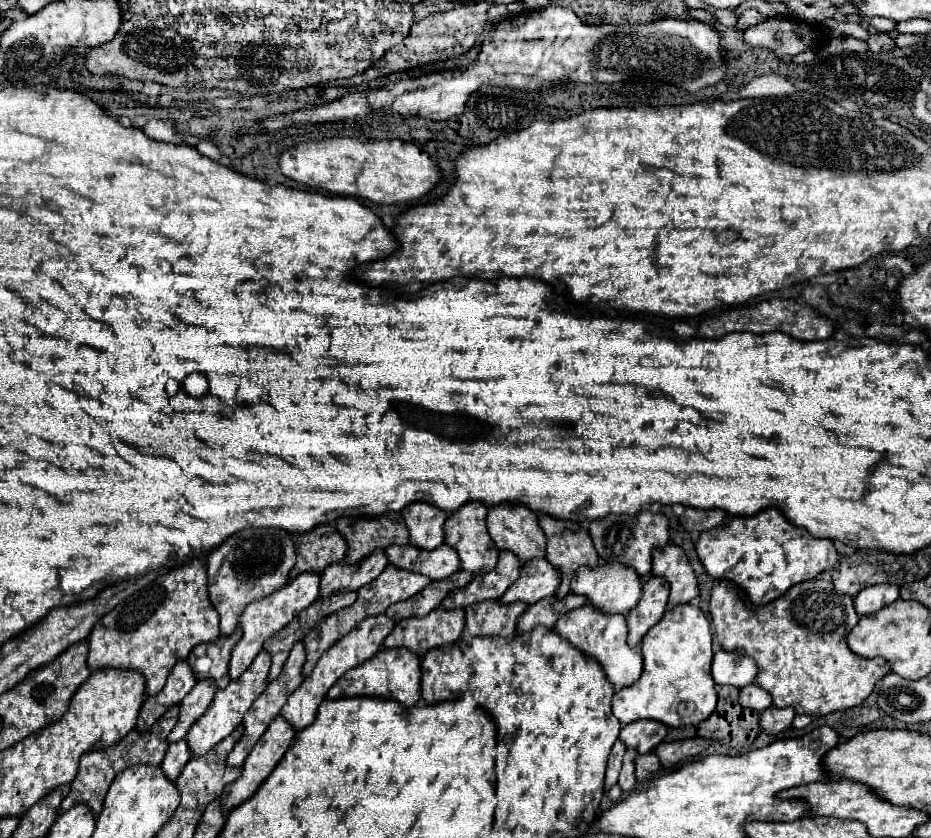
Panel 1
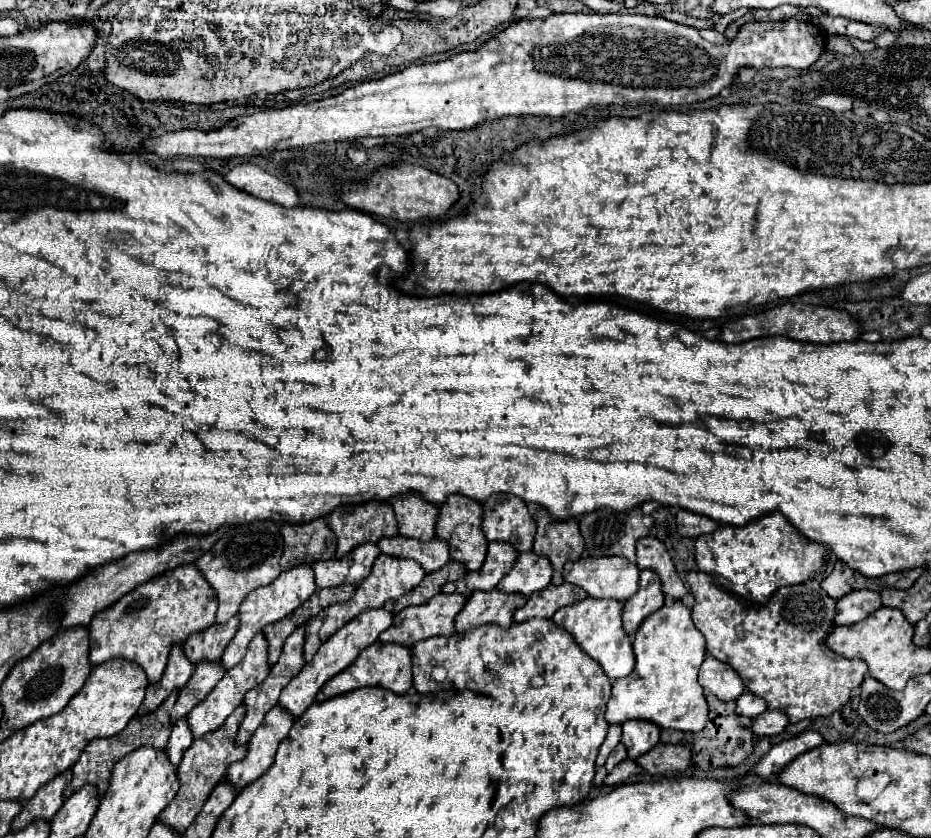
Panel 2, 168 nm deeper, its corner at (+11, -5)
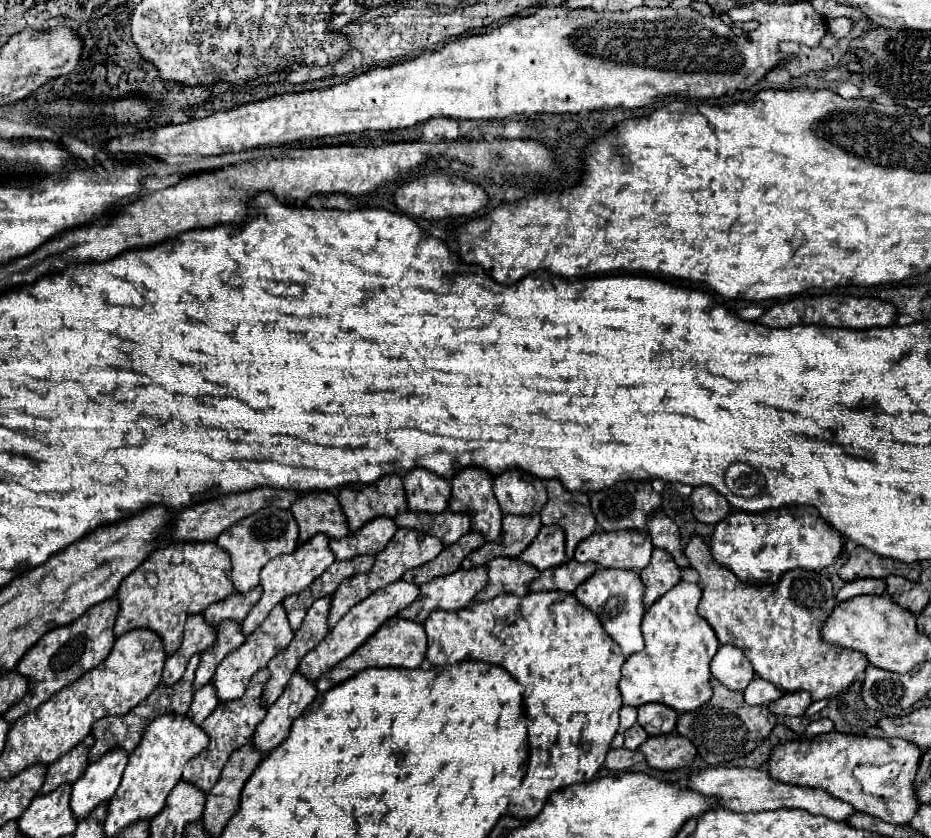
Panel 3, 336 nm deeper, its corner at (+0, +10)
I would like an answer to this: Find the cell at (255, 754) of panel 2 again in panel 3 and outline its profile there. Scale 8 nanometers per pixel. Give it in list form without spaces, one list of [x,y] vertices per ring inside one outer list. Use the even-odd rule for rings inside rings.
[[[293,672],[285,692],[279,696],[279,700],[267,710],[267,716],[257,726],[253,742],[255,746],[267,754],[273,748],[277,748],[287,736],[293,720],[301,716],[301,712],[313,702],[317,694],[317,688],[311,680],[307,680],[301,672]]]

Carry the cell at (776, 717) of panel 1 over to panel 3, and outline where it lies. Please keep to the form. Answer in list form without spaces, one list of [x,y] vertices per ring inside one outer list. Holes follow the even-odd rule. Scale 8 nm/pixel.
[[[785,692],[779,700],[769,704],[769,710],[777,716],[779,714],[781,716],[803,716],[809,704],[811,704],[809,692]]]

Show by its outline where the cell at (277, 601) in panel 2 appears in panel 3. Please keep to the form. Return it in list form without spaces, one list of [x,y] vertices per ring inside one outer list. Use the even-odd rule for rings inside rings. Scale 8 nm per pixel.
[[[319,534],[311,540],[307,540],[307,544],[303,546],[297,546],[297,550],[293,554],[285,554],[285,556],[277,556],[273,560],[269,560],[269,564],[261,570],[261,586],[263,586],[263,596],[261,600],[251,608],[251,612],[247,614],[247,618],[243,620],[243,634],[251,634],[259,624],[261,620],[267,618],[267,614],[273,610],[275,604],[283,602],[287,596],[295,594],[295,592],[301,592],[305,590],[315,578],[321,576],[323,570],[327,570],[331,566],[331,562],[335,562],[335,556],[329,548],[329,540],[327,536]]]

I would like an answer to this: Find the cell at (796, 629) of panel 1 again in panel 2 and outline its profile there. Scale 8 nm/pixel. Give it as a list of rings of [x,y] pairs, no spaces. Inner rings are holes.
[[[690,571],[686,575],[686,581],[690,585],[690,593],[696,597],[692,619],[698,631],[706,637],[706,651],[712,657],[734,667],[734,671],[742,677],[746,689],[762,697],[768,703],[768,709],[784,711],[790,723],[832,715],[848,703],[852,689],[862,685],[868,673],[866,663],[860,659],[840,657],[826,645],[826,637],[830,631],[834,631],[836,615],[836,601],[826,593],[814,591],[808,585],[790,585],[778,589],[766,605],[754,605],[726,591],[702,571]]]

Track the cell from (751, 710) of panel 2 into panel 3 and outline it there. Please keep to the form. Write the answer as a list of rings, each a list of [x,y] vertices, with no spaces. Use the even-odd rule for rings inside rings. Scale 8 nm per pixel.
[[[753,678],[751,684],[745,688],[745,702],[751,706],[761,706],[761,704],[769,704],[773,700],[777,700],[779,696],[783,696],[783,692],[779,688],[775,688],[771,682],[763,680],[763,678]]]

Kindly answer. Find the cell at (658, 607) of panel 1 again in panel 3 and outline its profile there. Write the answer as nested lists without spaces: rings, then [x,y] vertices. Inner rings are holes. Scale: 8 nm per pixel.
[[[655,548],[651,562],[641,572],[641,580],[645,584],[645,608],[649,608],[657,598],[681,582],[681,568],[667,550]]]

